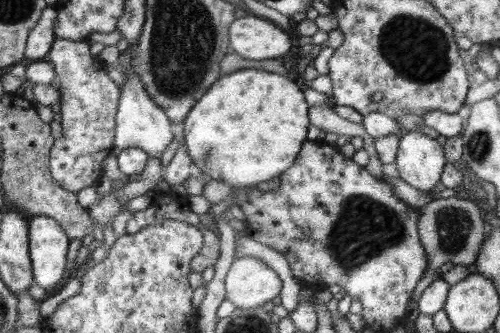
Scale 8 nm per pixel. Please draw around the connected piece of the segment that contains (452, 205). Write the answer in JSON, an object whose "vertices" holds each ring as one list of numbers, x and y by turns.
{"vertices":[[453,196,439,198,430,201,426,205,418,208,421,215,417,224,417,232,420,236,420,243,426,250,428,258,428,269,424,271,422,279,418,281,416,289,413,291,412,301,417,302,422,292,436,279,436,271,444,263,469,266,476,261,476,255,482,247,484,241,481,211,478,206,466,196]]}

